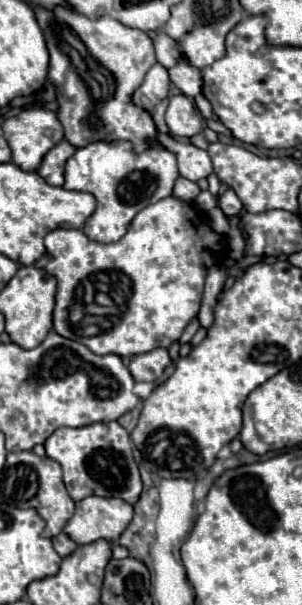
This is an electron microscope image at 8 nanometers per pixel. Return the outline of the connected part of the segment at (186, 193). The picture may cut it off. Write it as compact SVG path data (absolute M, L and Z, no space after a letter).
M179 177L173 195L179 197L179 199L183 199L183 201L193 201L199 195L199 185L193 183L193 181L189 181L189 179L185 179L185 177Z

